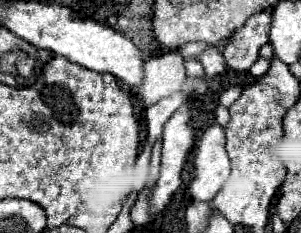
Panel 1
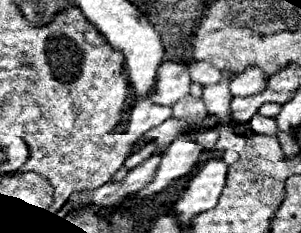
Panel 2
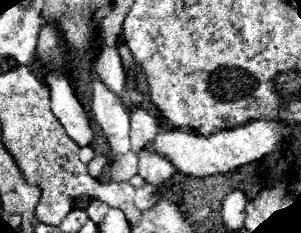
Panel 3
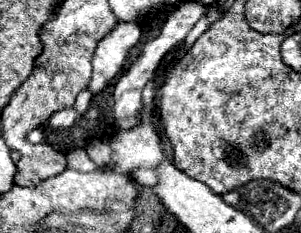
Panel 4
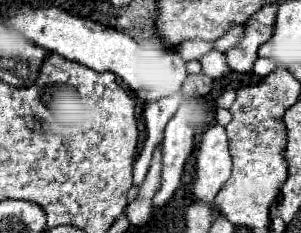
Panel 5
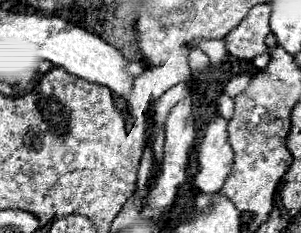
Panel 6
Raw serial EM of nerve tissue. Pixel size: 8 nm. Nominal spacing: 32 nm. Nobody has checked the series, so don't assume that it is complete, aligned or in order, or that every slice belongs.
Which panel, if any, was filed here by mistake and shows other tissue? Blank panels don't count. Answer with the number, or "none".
none

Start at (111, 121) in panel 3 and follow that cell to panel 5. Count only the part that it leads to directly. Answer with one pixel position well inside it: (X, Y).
(179, 132)

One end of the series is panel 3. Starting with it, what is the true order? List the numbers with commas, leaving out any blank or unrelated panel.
3, 2, 5, 1, 6, 4

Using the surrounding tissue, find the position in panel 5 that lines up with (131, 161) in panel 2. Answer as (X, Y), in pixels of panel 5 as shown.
(137, 173)

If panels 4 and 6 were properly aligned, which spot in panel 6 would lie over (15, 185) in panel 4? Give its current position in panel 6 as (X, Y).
(266, 5)

